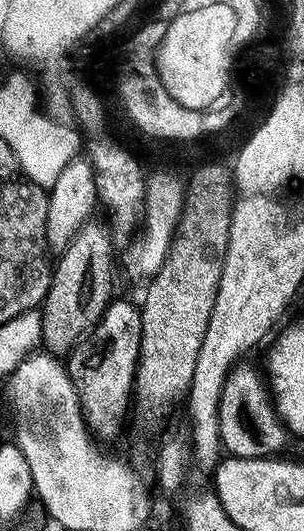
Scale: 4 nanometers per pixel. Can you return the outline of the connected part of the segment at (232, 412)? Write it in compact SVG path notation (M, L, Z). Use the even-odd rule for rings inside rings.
M246 360L239 361L230 369L224 380L218 404L218 424L222 449L235 458L269 458L281 455L286 446L288 431L274 408L274 399L267 379Z

